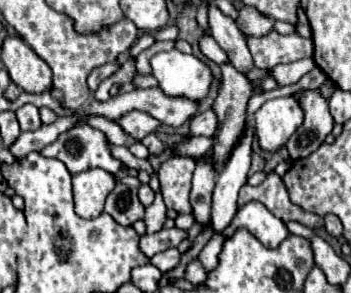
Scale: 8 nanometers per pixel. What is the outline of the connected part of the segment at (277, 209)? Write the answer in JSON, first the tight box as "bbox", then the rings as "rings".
{"bbox":[238,172,324,230],"rings":[[[270,172],[268,178],[260,184],[260,186],[244,186],[240,190],[240,196],[238,196],[238,206],[244,206],[244,202],[250,202],[250,200],[256,200],[256,202],[262,202],[276,218],[284,220],[284,222],[300,222],[312,230],[316,228],[324,228],[324,218],[320,218],[318,214],[310,214],[310,212],[304,212],[302,208],[294,206],[288,198],[288,192],[280,180],[280,176],[276,172]]]}

